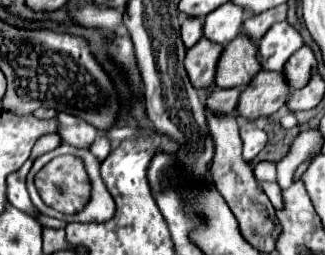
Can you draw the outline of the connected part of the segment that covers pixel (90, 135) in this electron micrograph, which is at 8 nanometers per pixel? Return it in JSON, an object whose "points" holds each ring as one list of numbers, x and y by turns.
{"points":[[58,115,58,135,72,147,78,149,90,149,90,145,94,143,94,139,98,137,98,131,92,125,86,125,86,121,78,121,78,117,70,117,70,115]]}

